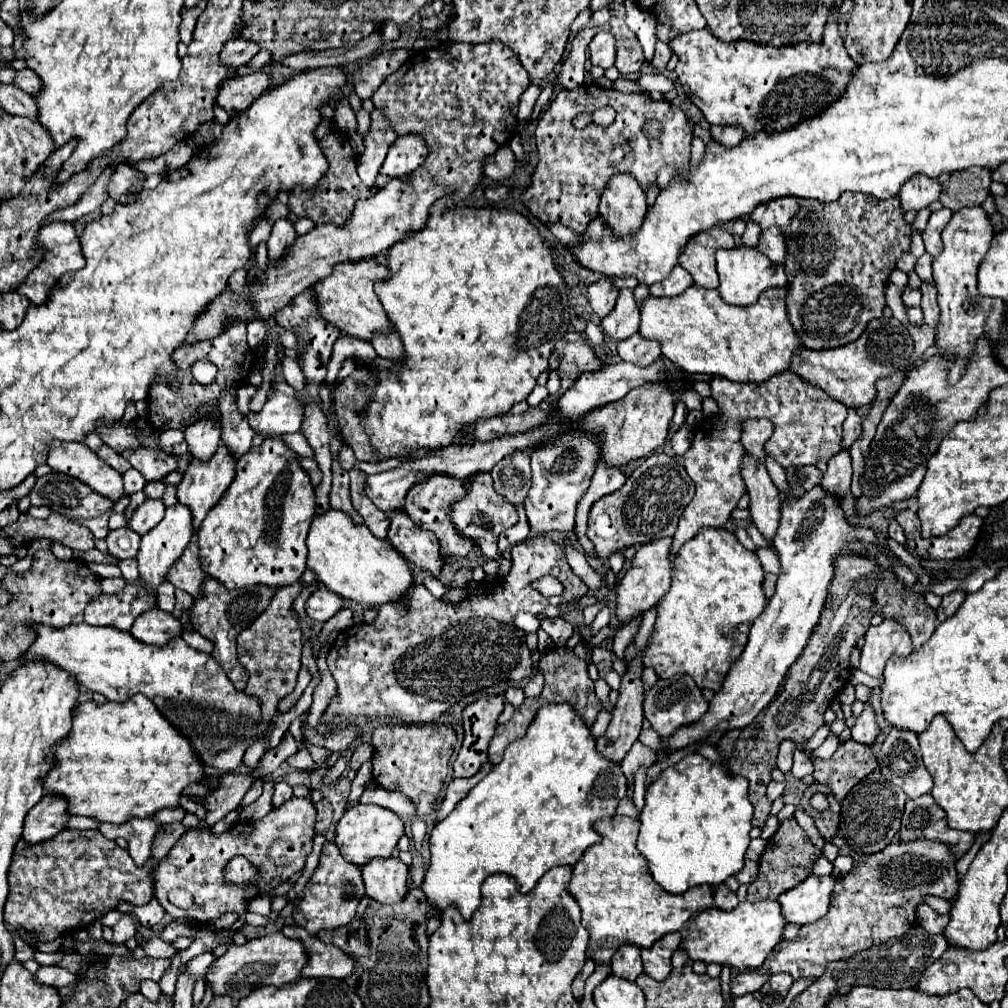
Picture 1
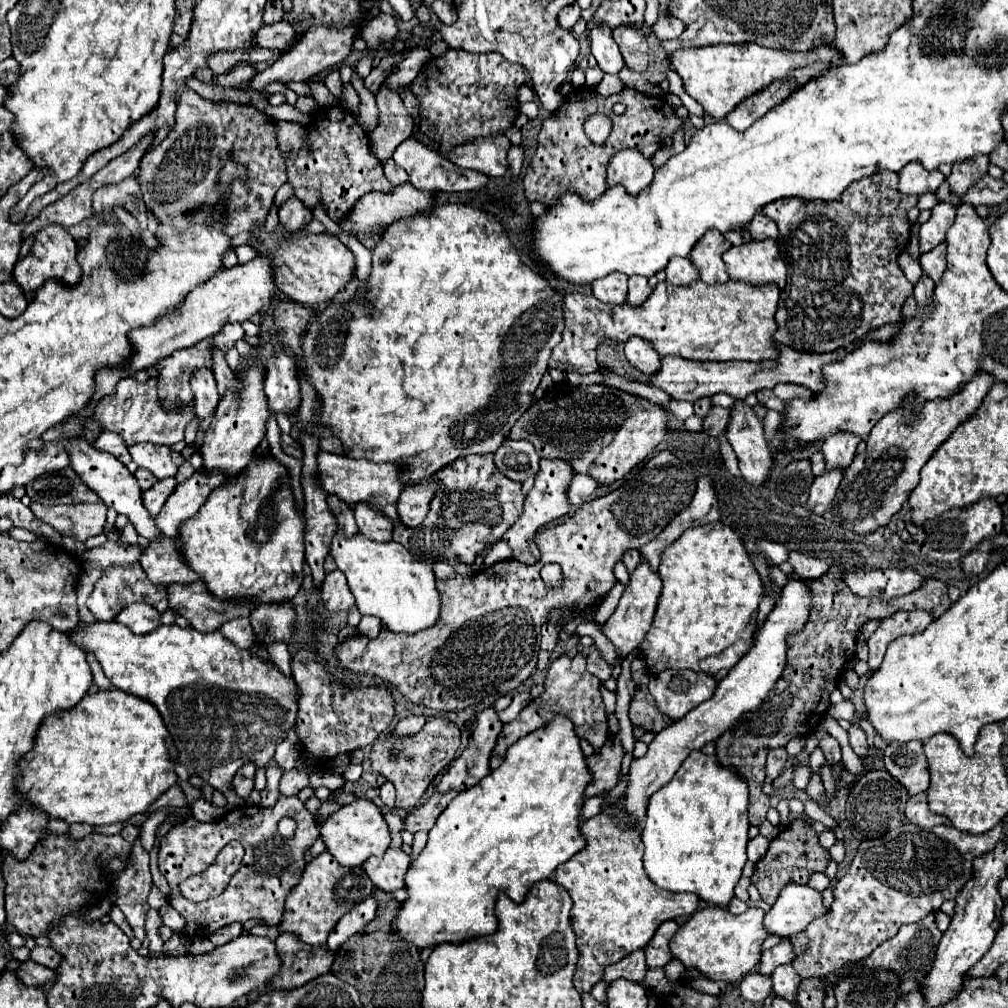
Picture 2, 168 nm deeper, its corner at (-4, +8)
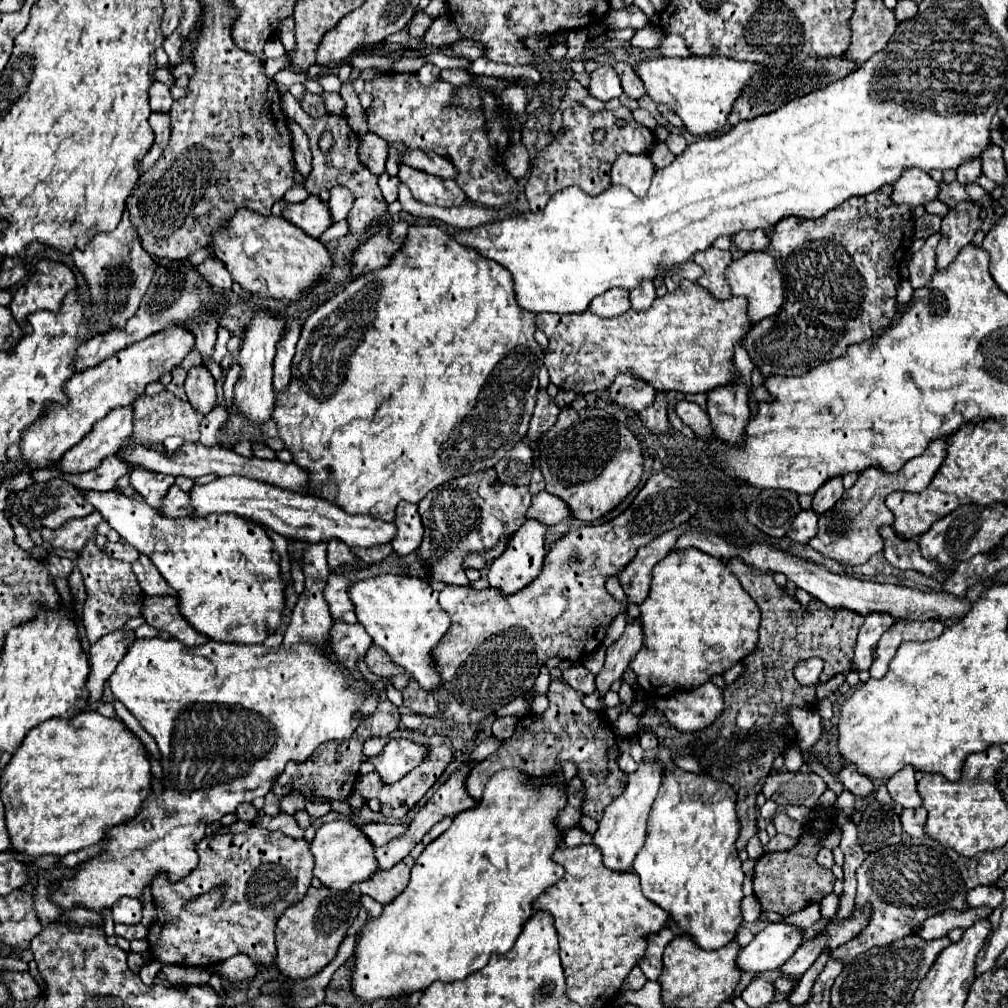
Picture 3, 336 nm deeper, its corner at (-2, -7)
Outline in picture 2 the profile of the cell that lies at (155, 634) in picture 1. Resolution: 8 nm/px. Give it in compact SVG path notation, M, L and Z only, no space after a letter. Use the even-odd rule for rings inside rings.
M134 603L122 609L122 613L114 617L114 621L126 625L136 635L142 635L142 633L150 633L152 629L160 627L160 613L152 605Z

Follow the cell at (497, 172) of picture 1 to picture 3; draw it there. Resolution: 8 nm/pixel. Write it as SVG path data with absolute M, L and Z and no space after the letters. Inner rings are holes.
M410 150L402 156L404 164L412 166L412 168L418 168L422 172L428 172L428 174L434 174L434 176L442 176L442 178L456 178L456 166L444 158L444 156L438 156L434 152L420 152L420 150Z

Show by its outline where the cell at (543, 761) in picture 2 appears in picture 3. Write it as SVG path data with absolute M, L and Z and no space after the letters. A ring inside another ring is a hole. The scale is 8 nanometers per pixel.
M560 766L550 776L544 776L544 778L528 776L526 772L520 772L518 768L508 768L508 770L496 772L488 780L482 800L474 808L456 814L456 818L452 820L450 828L424 848L424 852L420 854L420 858L416 860L416 864L412 868L412 876L410 876L410 882L408 882L406 890L392 904L384 906L384 912L378 918L370 918L368 924L358 932L358 946L354 950L354 954L356 954L356 966L354 966L354 974L352 974L352 990L356 992L356 996L362 998L362 1000L390 998L390 996L398 996L402 992L412 994L414 990L424 990L424 988L428 988L436 980L440 980L440 982L464 980L468 974L484 968L484 964L488 962L488 958L494 952L498 952L498 954L508 952L512 948L512 944L516 942L516 936L520 934L524 922L534 914L532 902L548 886L556 884L560 880L560 876L564 876L564 872L566 872L562 864L556 864L552 860L552 856L554 856L554 852L558 848L558 842L562 842L562 838L564 838L564 832L560 832L560 828L556 824L556 816L566 808L566 802L568 802L568 784L564 780L564 774L562 774Z

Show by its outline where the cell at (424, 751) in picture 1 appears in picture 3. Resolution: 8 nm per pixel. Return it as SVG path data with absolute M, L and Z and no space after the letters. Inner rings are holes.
M400 728L400 730L392 732L390 736L392 736L392 738L408 738L408 740L418 742L418 744L426 742L426 744L422 744L422 746L428 748L428 754L424 756L424 760L420 762L418 768L414 768L412 772L408 772L408 774L406 774L402 780L398 780L396 784L380 784L378 772L370 772L370 774L366 774L366 776L362 776L362 778L358 780L356 790L358 790L366 800L378 798L380 804L382 804L382 814L384 814L386 818L402 820L402 818L406 816L406 812L408 812L412 806L416 806L418 800L428 792L428 788L442 776L442 772L446 770L446 766L452 762L452 752L450 752L450 750L446 752L446 740L448 740L448 738L446 738L446 736L440 736L440 734L434 734L434 736L426 738L426 736L422 736L420 732L412 732L412 730Z

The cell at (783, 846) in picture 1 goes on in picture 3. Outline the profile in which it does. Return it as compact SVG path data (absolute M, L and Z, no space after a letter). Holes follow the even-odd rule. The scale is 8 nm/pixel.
M804 830L798 844L786 852L762 854L754 868L754 896L760 900L762 910L778 912L782 916L790 916L810 902L820 902L826 894L832 892L836 876L832 870L826 870L816 864L816 854L820 844L810 830Z

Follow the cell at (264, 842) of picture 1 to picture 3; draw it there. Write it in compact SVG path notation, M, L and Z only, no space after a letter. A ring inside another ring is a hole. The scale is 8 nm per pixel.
M250 826L246 832L240 832L240 834L226 832L226 834L214 834L214 836L202 838L196 844L196 854L200 856L198 866L190 874L186 874L182 880L170 882L164 872L156 874L156 878L152 880L152 894L154 894L154 906L158 910L158 918L148 932L148 942L150 942L150 952L154 954L154 958L166 964L206 968L212 964L220 964L238 952L244 952L254 962L260 962L266 966L272 964L276 956L276 946L274 946L276 922L288 906L304 898L312 882L314 856L310 852L310 844L304 838L302 840L290 838L282 834L280 830L270 832L258 826ZM218 884L224 884L226 888L224 888L224 900L214 912L206 916L190 916L184 912L184 904L190 898L202 892L208 892L216 888Z

